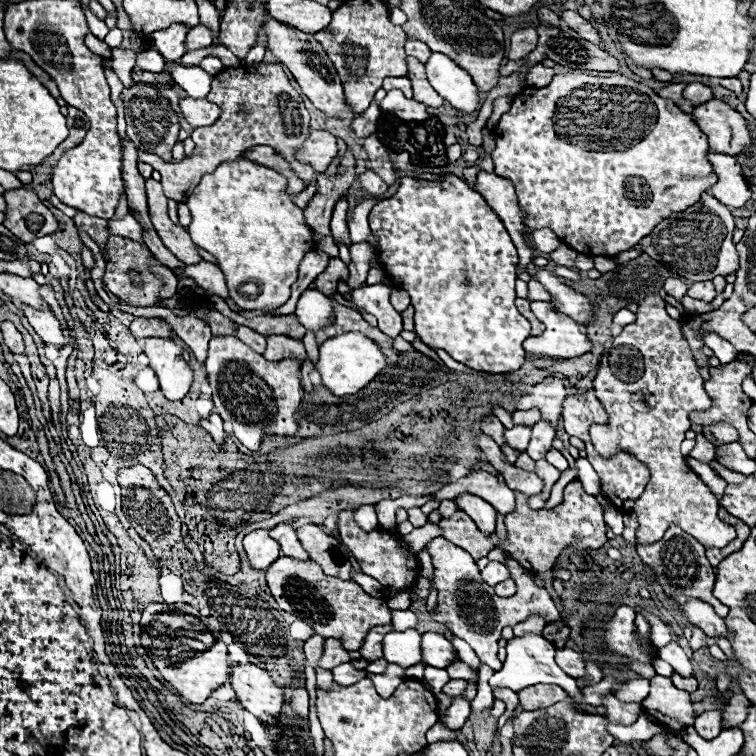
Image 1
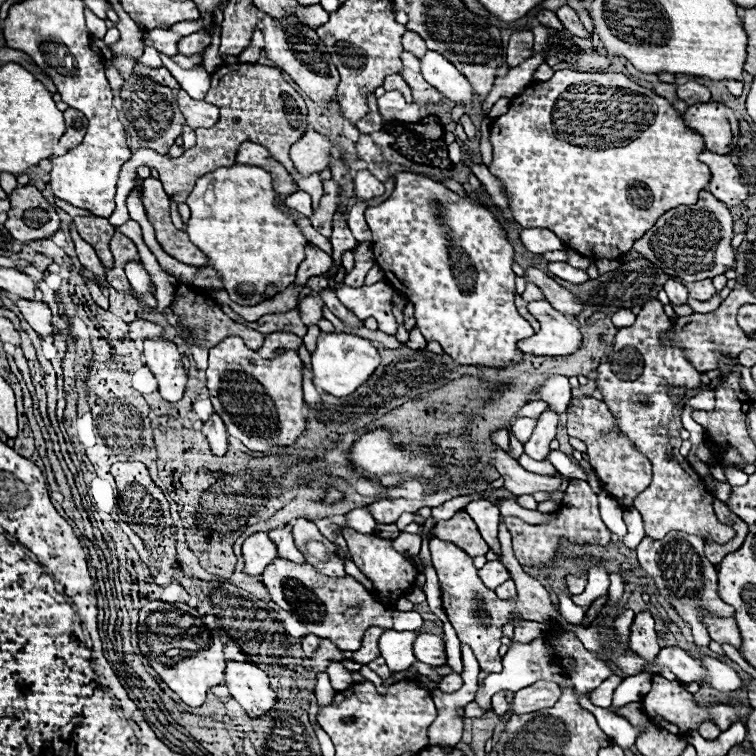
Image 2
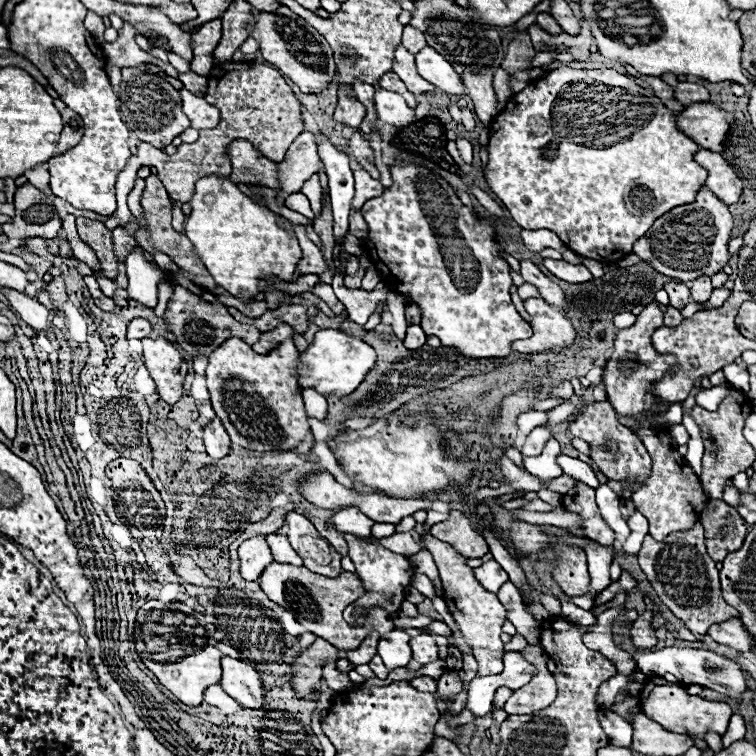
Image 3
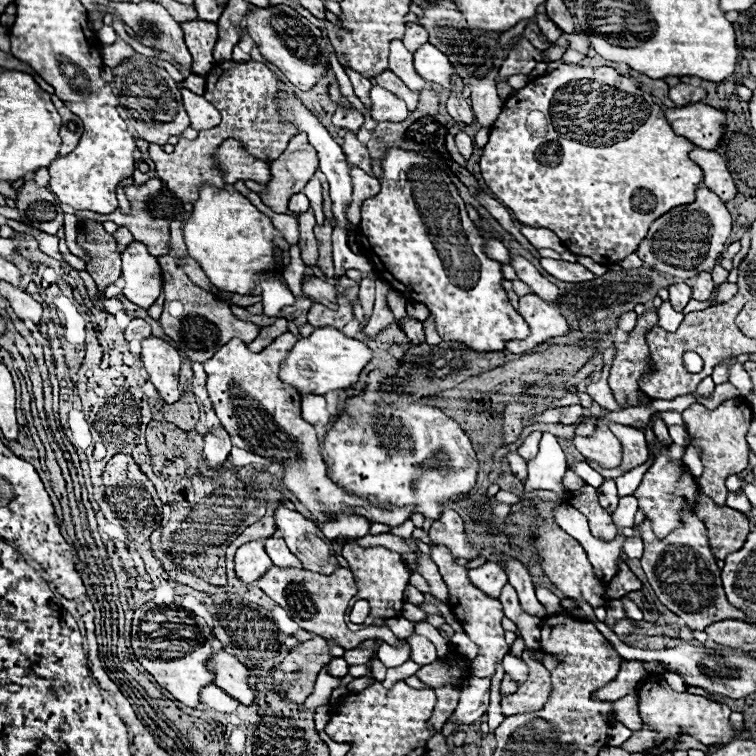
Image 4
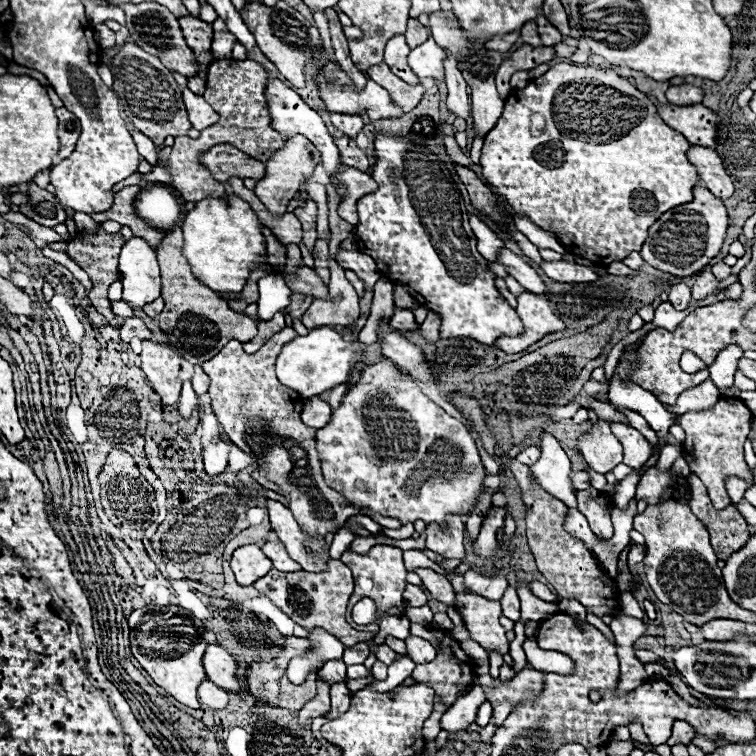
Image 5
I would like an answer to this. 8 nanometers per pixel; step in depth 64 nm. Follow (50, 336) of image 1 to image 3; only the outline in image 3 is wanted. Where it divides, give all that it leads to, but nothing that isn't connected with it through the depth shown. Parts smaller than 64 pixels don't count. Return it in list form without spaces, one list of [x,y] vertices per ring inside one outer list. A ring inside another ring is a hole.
[[[4,288],[2,292],[10,300],[12,308],[18,312],[20,320],[30,324],[34,330],[44,330],[46,328],[46,318],[48,318],[48,308],[46,306],[42,306],[34,298],[26,296],[18,290],[12,290],[12,288]]]

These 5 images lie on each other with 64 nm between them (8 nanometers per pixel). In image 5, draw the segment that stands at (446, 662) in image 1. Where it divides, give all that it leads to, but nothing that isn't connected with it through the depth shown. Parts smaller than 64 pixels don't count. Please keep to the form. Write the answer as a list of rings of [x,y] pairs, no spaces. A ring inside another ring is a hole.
[[[408,636],[406,640],[408,646],[408,656],[416,662],[416,664],[424,664],[424,662],[432,662],[436,658],[436,648],[418,636]]]

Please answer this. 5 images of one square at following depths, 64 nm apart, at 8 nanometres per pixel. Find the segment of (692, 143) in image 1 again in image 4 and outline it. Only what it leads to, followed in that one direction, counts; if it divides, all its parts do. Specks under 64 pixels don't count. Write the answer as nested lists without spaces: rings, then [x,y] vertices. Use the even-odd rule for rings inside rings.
[[[560,64],[556,70],[534,78],[532,82],[528,82],[526,88],[514,90],[506,98],[504,110],[498,116],[498,120],[492,124],[490,140],[484,146],[484,154],[480,158],[482,178],[486,180],[488,188],[496,194],[496,198],[502,200],[504,206],[514,214],[514,220],[518,220],[526,226],[554,230],[558,234],[558,238],[562,240],[562,244],[566,244],[566,248],[570,252],[574,252],[578,256],[588,256],[602,266],[612,266],[612,264],[624,260],[628,254],[636,252],[640,240],[644,240],[650,224],[656,218],[660,218],[664,212],[668,212],[676,206],[690,204],[694,200],[694,192],[696,192],[698,184],[702,182],[700,168],[696,164],[692,164],[692,160],[688,158],[688,152],[694,148],[694,144],[688,142],[684,136],[674,134],[674,130],[666,124],[666,118],[662,112],[664,112],[664,106],[658,102],[658,98],[654,98],[648,92],[642,92],[630,78],[620,76],[614,68],[608,68],[608,66],[588,68],[588,66]]]

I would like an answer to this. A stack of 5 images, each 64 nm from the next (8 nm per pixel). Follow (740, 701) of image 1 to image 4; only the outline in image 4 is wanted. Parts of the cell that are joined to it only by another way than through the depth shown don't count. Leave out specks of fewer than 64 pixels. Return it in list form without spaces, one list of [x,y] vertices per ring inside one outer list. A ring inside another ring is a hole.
[[[652,673],[643,686],[638,690],[638,712],[640,712],[640,718],[646,726],[650,726],[654,732],[656,732],[656,746],[660,746],[666,738],[674,736],[680,732],[680,728],[698,738],[700,742],[704,742],[706,746],[710,744],[716,744],[716,742],[722,742],[722,744],[728,744],[732,740],[748,740],[750,738],[750,732],[748,728],[744,726],[742,732],[736,732],[736,728],[730,724],[730,708],[726,704],[718,704],[718,702],[710,702],[702,696],[696,696],[696,694],[680,694],[680,692],[674,692],[666,680],[660,680],[655,673]]]

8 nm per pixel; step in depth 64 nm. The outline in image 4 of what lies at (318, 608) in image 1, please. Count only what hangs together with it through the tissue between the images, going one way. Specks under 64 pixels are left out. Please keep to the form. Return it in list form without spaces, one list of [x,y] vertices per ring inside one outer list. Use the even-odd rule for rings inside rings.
[[[270,568],[260,580],[256,580],[256,586],[260,590],[264,590],[276,604],[280,604],[286,612],[292,614],[294,622],[300,624],[300,628],[316,634],[316,636],[324,636],[330,640],[336,640],[336,644],[340,644],[344,650],[352,650],[356,648],[360,642],[364,640],[374,640],[374,638],[382,638],[384,642],[388,642],[390,646],[400,646],[402,642],[394,636],[392,632],[388,632],[388,628],[382,626],[368,626],[360,632],[352,632],[346,622],[344,622],[344,614],[348,608],[350,598],[356,594],[356,584],[354,584],[354,576],[348,568],[336,568],[330,576],[324,574],[316,574],[316,572],[308,572],[308,570],[298,570],[298,568]]]

